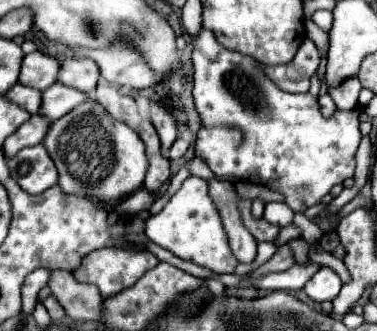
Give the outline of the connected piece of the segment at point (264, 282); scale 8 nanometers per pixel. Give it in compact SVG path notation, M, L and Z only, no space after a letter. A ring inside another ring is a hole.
M294 263L288 271L282 273L268 273L254 283L254 287L258 289L270 289L270 291L300 291L306 281L318 271L318 263Z

